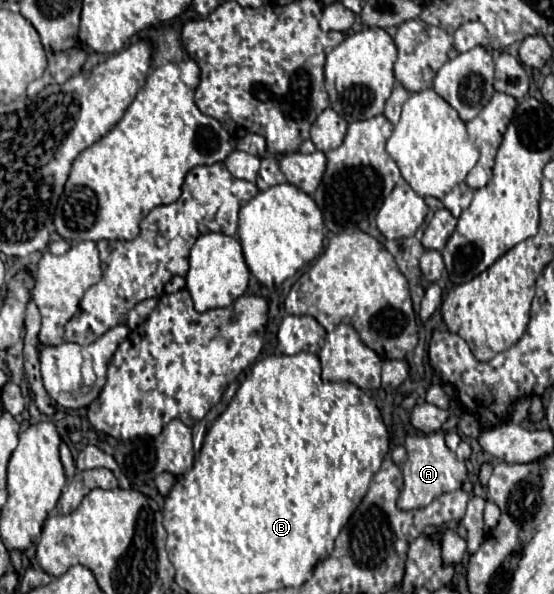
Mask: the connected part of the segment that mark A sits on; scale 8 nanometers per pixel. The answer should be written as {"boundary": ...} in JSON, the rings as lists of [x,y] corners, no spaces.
{"boundary":[[[433,432],[433,434],[409,434],[405,440],[405,450],[407,450],[407,460],[403,462],[403,478],[405,486],[401,490],[401,496],[397,500],[399,510],[415,510],[429,506],[439,494],[443,492],[453,492],[459,490],[467,478],[467,468],[465,462],[457,460],[455,452],[451,452],[445,446],[445,434],[443,432]]]}

